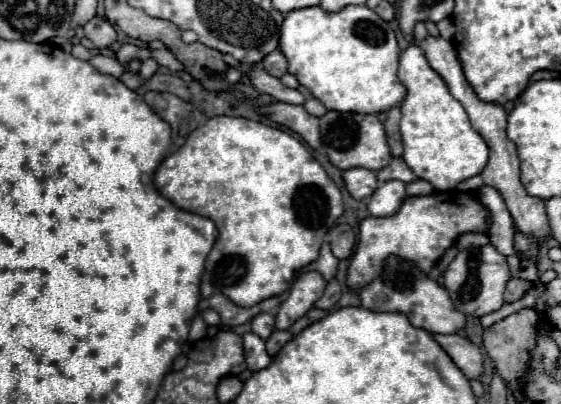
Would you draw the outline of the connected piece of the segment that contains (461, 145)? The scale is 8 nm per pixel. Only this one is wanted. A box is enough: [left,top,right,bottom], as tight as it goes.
[398,44,488,192]

